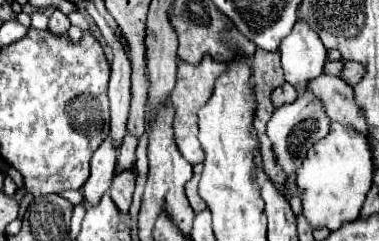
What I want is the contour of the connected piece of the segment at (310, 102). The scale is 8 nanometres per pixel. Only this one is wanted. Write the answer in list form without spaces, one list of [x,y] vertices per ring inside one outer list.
[[[306,90],[304,94],[300,94],[294,102],[274,110],[270,122],[268,122],[268,136],[274,144],[274,150],[276,150],[276,158],[280,162],[280,166],[284,168],[284,172],[290,176],[290,184],[288,184],[288,200],[292,204],[292,210],[298,214],[300,212],[300,198],[296,194],[296,184],[294,184],[294,178],[292,178],[292,172],[296,168],[296,164],[300,164],[304,160],[304,154],[306,150],[320,138],[324,138],[324,134],[330,132],[330,118],[326,116],[326,110],[324,110],[324,104],[320,102],[320,98]]]

